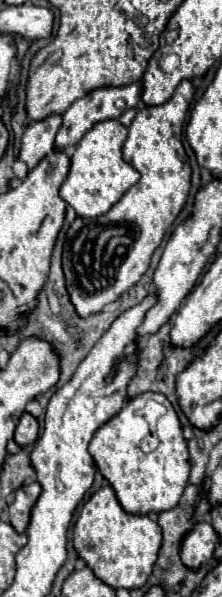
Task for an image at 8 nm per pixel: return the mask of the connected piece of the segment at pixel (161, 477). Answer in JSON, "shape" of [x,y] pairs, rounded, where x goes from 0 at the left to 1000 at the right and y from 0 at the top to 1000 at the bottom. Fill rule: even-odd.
{"shape":[[[689,660],[689,670],[743,677],[752,693],[707,707],[707,730],[725,747],[671,760],[626,754],[626,740],[653,730],[653,704],[617,697],[608,677],[563,677],[545,690],[491,700],[428,727],[401,744],[401,757],[473,797],[473,804],[509,814],[545,848],[590,861],[671,861],[734,858],[797,848],[824,827],[824,817],[851,804],[851,754],[824,734],[815,707],[770,673],[734,660]]]}

